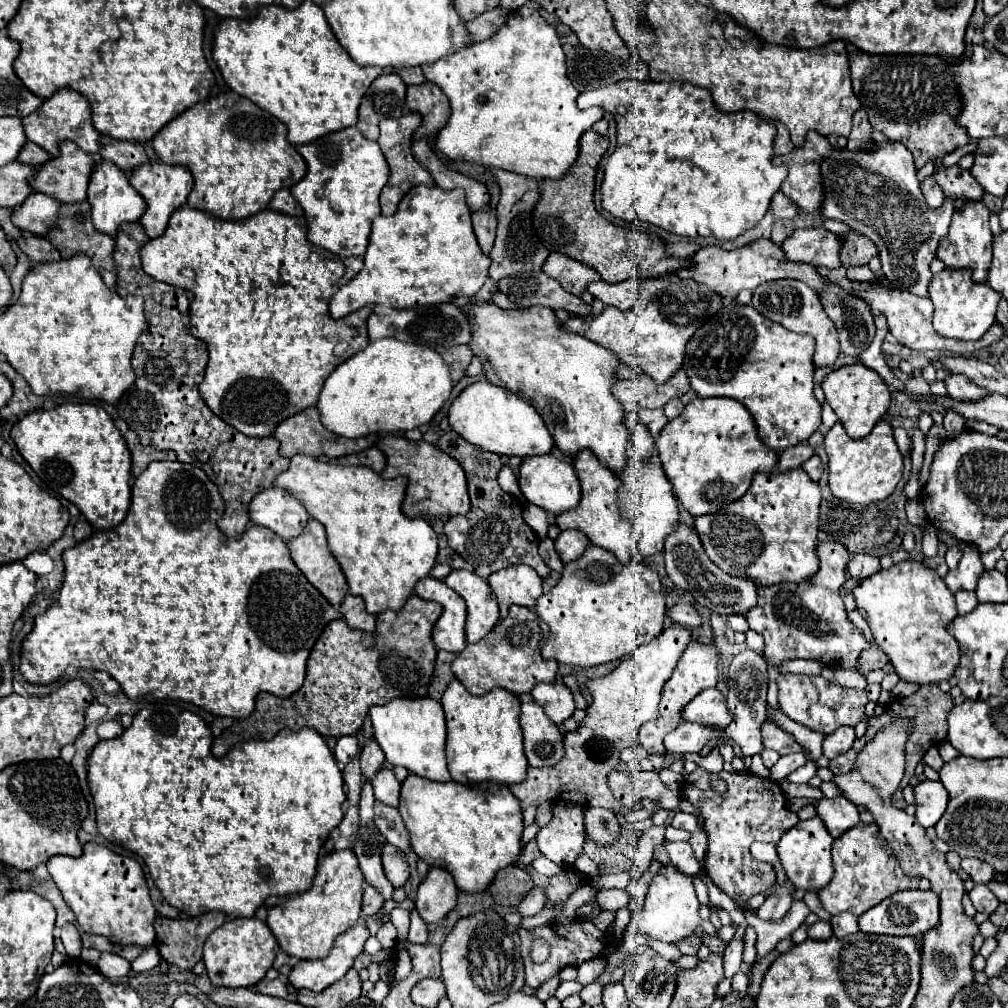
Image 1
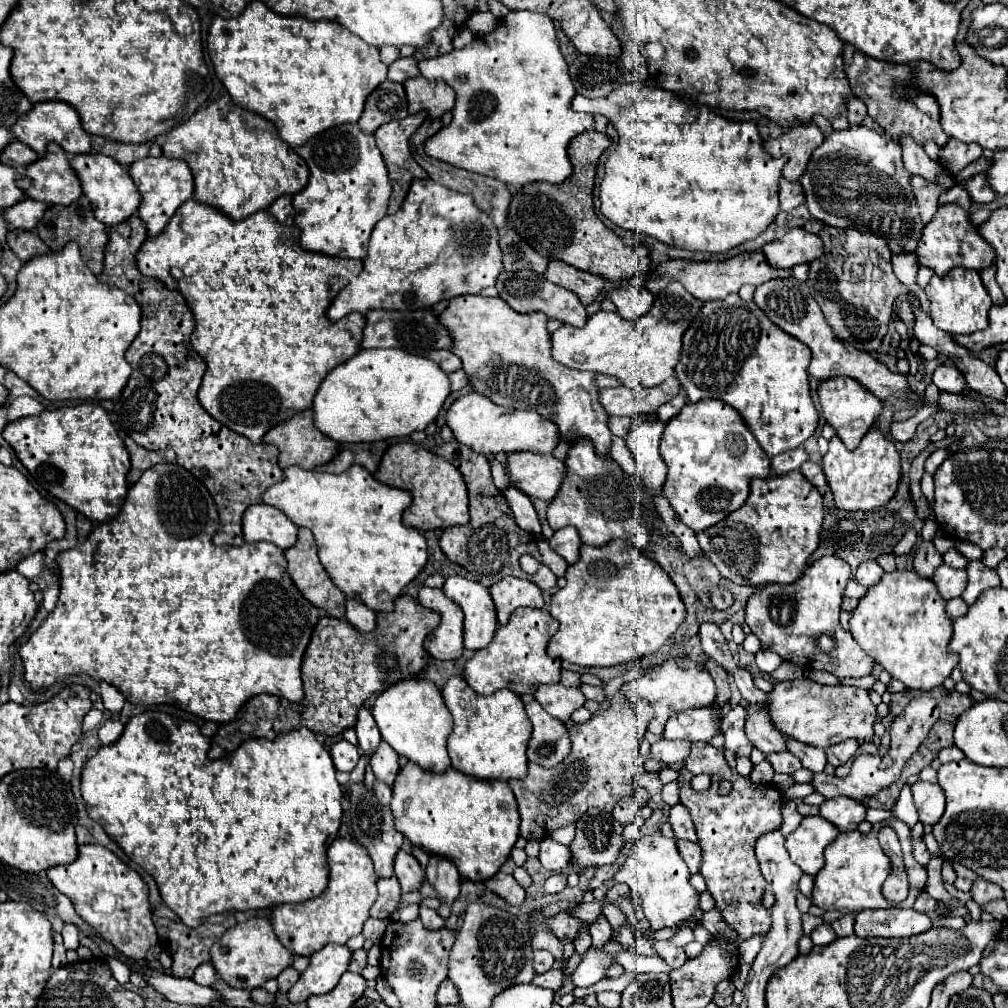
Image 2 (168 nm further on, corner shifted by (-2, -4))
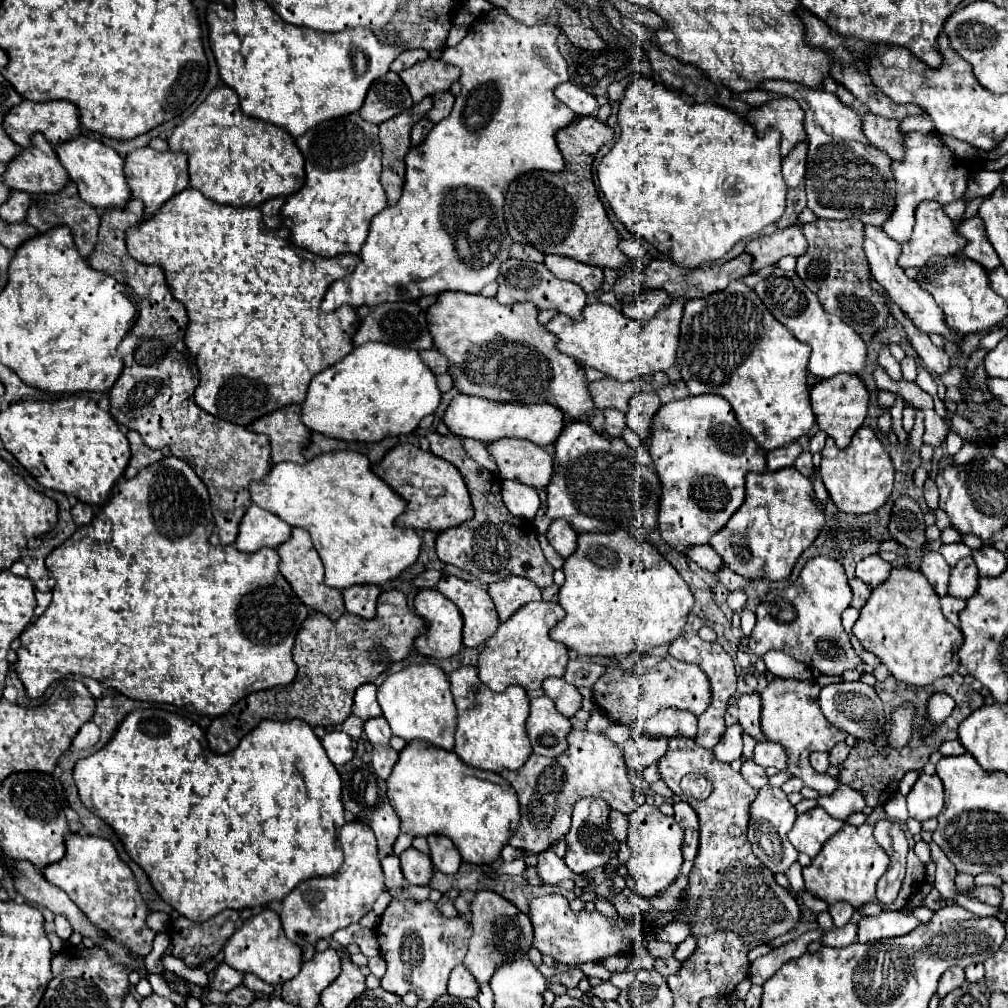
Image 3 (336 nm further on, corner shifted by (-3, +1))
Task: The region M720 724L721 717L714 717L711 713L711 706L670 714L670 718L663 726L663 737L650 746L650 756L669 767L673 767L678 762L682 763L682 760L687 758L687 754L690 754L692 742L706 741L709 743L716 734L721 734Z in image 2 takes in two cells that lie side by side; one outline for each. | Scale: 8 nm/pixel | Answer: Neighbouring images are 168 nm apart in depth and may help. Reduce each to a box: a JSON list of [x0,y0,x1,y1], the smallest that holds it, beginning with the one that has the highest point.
[[663,706,721,742],[650,737,691,767]]

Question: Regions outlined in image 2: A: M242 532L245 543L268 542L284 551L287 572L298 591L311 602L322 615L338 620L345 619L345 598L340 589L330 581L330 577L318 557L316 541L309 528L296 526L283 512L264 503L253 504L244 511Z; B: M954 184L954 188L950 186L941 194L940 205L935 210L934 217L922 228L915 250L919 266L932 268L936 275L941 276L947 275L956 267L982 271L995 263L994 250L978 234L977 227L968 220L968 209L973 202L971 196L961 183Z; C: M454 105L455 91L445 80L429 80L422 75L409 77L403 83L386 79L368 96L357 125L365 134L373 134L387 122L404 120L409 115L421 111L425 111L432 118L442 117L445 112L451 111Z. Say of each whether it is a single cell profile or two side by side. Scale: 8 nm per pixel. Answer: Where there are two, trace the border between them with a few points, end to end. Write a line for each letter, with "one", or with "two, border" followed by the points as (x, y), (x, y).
A: two, border (299, 527), (296, 541), (283, 550)
B: two, border (940, 204), (955, 203), (967, 211)
C: two, border (403, 83), (406, 99), (409, 114)

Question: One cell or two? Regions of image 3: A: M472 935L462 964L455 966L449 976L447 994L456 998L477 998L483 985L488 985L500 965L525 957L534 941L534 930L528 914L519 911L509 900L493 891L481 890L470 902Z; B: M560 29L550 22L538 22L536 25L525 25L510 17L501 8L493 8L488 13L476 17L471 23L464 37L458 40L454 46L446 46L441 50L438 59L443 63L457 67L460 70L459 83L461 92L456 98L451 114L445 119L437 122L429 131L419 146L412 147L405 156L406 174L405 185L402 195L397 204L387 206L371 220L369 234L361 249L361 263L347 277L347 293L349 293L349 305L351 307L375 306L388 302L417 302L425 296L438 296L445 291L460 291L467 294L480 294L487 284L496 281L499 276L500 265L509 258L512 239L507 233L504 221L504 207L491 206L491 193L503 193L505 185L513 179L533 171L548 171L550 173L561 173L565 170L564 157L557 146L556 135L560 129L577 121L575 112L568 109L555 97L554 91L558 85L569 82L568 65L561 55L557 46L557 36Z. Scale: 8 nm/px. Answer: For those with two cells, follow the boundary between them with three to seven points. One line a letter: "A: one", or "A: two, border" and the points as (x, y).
A: two, border (462, 963), (464, 968), (480, 986)
B: one

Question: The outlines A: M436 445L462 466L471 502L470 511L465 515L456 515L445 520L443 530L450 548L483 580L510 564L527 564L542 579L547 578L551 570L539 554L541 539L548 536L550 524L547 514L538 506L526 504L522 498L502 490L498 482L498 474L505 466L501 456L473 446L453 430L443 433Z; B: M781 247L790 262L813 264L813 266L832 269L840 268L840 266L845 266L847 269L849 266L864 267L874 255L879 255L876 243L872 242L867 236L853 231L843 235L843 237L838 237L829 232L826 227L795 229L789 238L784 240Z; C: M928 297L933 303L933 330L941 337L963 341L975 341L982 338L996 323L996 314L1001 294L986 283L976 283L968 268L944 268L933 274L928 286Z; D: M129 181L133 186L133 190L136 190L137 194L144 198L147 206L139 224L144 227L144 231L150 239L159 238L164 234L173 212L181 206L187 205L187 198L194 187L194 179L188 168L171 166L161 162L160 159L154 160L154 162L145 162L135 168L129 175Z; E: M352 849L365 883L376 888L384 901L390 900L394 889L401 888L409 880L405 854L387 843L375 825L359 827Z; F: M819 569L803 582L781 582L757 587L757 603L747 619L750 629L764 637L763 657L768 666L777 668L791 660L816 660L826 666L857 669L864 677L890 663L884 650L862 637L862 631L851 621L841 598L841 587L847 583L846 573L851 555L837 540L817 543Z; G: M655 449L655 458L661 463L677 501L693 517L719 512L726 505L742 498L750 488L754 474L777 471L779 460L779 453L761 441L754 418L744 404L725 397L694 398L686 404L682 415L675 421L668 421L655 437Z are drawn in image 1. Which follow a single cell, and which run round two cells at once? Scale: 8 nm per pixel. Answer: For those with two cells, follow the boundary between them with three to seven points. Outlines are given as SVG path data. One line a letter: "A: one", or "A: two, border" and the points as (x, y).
A: two, border (526, 504), (522, 514), (523, 519), (541, 538)
B: two, border (841, 237), (842, 242), (839, 253), (841, 265)
C: one
D: one
E: two, border (386, 842), (380, 850), (380, 860), (384, 874), (394, 888)
F: two, border (873, 645), (865, 648), (858, 655), (856, 661), (857, 668)
G: one

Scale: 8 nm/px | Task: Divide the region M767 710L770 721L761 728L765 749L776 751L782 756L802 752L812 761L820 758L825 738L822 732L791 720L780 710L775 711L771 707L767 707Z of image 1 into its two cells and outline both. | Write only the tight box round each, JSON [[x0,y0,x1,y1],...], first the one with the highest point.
[[767,707,825,761],[761,720,805,755]]

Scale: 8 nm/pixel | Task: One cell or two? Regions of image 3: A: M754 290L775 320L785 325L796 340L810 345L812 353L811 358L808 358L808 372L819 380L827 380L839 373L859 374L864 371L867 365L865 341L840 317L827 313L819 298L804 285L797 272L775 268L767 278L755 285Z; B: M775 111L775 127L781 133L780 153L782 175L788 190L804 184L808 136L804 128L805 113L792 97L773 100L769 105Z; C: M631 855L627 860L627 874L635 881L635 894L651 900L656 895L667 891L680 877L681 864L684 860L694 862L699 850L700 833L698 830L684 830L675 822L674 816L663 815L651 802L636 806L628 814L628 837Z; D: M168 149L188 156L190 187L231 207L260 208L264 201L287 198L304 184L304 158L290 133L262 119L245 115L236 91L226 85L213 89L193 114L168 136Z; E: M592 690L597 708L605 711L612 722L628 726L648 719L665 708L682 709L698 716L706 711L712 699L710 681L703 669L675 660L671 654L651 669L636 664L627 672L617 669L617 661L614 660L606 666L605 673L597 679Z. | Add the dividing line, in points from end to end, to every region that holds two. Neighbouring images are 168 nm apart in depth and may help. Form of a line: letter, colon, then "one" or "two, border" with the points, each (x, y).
A: one
B: two, border (806, 143), (801, 142), (782, 158)
C: two, border (684, 830), (681, 846), (684, 859)
D: one
E: one

